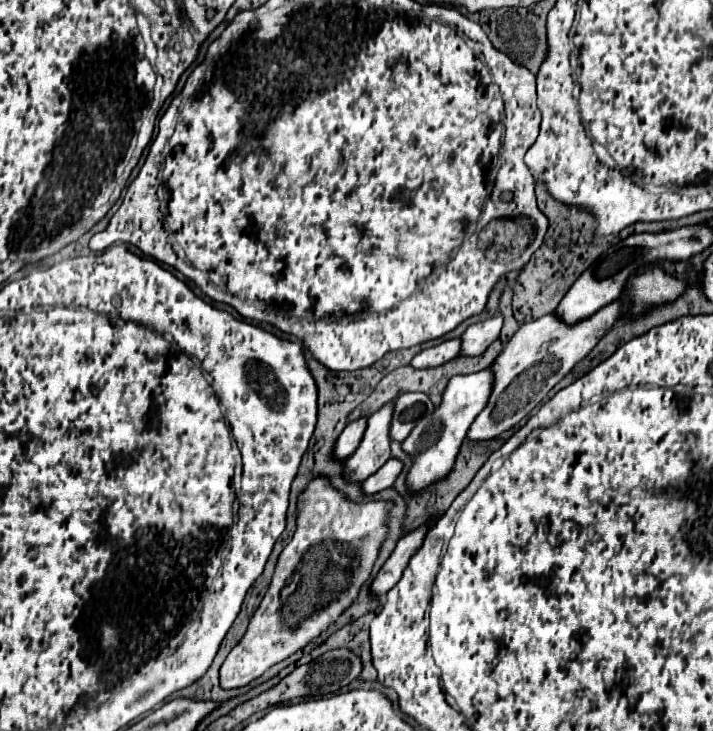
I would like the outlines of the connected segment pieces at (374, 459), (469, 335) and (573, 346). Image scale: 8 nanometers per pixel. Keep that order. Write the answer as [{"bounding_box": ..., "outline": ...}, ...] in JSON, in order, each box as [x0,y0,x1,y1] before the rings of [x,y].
[{"bounding_box":[344,402,392,482],"outline":[[[392,402],[380,408],[366,420],[366,432],[362,436],[356,452],[344,462],[344,476],[356,472],[356,482],[364,482],[370,474],[374,474],[380,466],[384,466],[390,458],[390,438],[388,428],[392,420]]]},{"bounding_box":[458,316,502,356],"outline":[[[494,316],[490,320],[484,322],[476,322],[470,324],[466,328],[466,332],[460,336],[462,340],[462,348],[458,356],[480,356],[498,336],[500,336],[500,328],[502,328],[502,316]]]},{"bounding_box":[466,302,620,442],"outline":[[[612,302],[604,306],[588,320],[582,320],[574,326],[566,326],[556,314],[542,316],[538,320],[526,322],[518,328],[518,332],[504,344],[502,352],[492,362],[492,394],[488,398],[486,408],[472,422],[466,438],[472,442],[492,440],[502,432],[514,428],[522,418],[526,418],[542,400],[548,390],[554,388],[596,344],[598,340],[614,326],[620,314],[620,302]]]}]

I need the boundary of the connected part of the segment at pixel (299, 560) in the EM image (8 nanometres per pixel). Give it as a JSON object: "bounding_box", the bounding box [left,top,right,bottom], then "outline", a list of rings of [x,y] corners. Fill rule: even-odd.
{"bounding_box":[220,480,390,690],"outline":[[[310,480],[300,496],[296,534],[278,558],[274,580],[246,636],[232,648],[220,668],[224,690],[242,688],[260,678],[270,666],[288,658],[330,626],[320,622],[334,622],[352,604],[378,556],[390,508],[390,502],[348,502],[344,494],[330,486],[330,480]]]}

